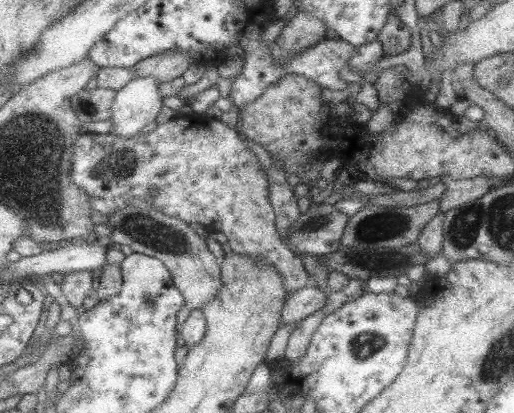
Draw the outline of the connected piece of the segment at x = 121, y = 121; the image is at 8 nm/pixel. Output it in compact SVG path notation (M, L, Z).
M147 75L136 77L118 92L111 119L117 136L131 139L159 119L165 107L162 84L159 77Z

